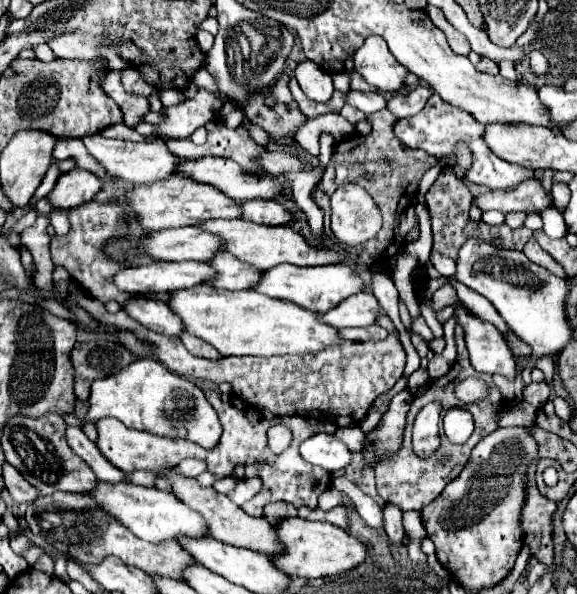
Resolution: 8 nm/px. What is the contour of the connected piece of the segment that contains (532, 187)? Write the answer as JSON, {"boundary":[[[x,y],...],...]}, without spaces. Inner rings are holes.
{"boundary":[[[526,180],[512,192],[498,192],[488,190],[482,196],[474,198],[474,204],[480,210],[500,210],[504,214],[508,212],[542,212],[552,204],[552,198],[544,192],[540,180]]]}

